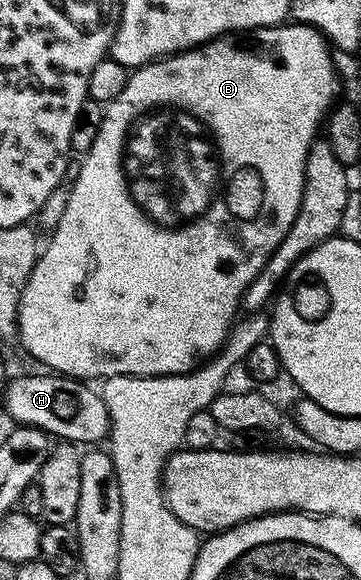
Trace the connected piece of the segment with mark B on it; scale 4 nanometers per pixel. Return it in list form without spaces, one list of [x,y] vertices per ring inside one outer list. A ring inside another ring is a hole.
[[[289,26],[263,27],[259,31],[251,31],[240,37],[222,37],[205,44],[204,47],[195,47],[191,51],[171,55],[168,59],[158,59],[157,62],[149,63],[146,67],[136,68],[130,74],[127,89],[123,89],[123,93],[115,102],[104,108],[102,127],[89,153],[84,156],[85,164],[77,175],[77,184],[71,187],[67,211],[63,219],[59,221],[56,231],[52,232],[50,239],[53,240],[50,241],[49,248],[46,251],[44,248],[40,252],[35,269],[23,289],[23,297],[19,305],[17,314],[19,343],[25,346],[31,358],[38,359],[45,366],[42,368],[78,381],[94,381],[93,379],[104,381],[124,375],[137,375],[141,379],[154,379],[164,375],[188,375],[190,371],[197,370],[199,365],[212,359],[229,342],[229,332],[238,322],[237,310],[239,312],[242,310],[246,289],[257,280],[263,265],[267,265],[275,249],[279,249],[283,237],[291,233],[291,225],[295,225],[299,217],[299,209],[305,192],[305,170],[309,150],[322,134],[323,124],[338,102],[337,90],[341,87],[340,81],[337,80],[337,67],[333,64],[332,53],[334,52],[331,50],[329,40],[314,27]],[[179,109],[199,117],[201,133],[208,132],[211,136],[215,151],[217,147],[217,155],[221,158],[216,164],[217,173],[221,179],[209,181],[211,163],[203,163],[205,177],[201,177],[201,183],[197,183],[197,190],[194,192],[196,200],[204,205],[202,215],[183,217],[174,221],[172,225],[165,225],[167,217],[155,215],[155,209],[159,205],[149,205],[145,203],[145,199],[153,197],[159,201],[168,196],[171,182],[171,176],[169,176],[171,149],[163,149],[164,155],[135,155],[135,157],[121,155],[121,149],[123,149],[123,137],[125,137],[127,125],[137,113],[157,113],[159,117],[167,117],[168,112],[179,111]],[[219,189],[223,189],[223,193],[219,195],[219,199],[214,199]],[[239,205],[241,205],[241,215],[233,215],[233,207],[239,207]]]

